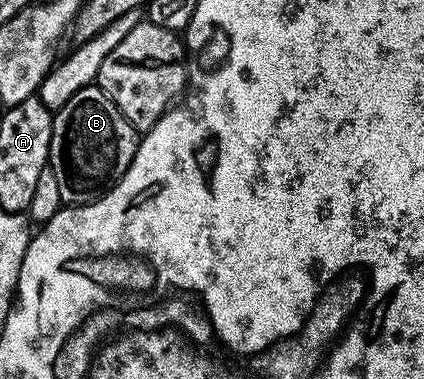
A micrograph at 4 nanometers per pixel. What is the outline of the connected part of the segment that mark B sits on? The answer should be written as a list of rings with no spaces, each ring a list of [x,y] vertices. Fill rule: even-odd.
[[[97,85],[75,92],[75,96],[71,96],[71,100],[67,100],[67,104],[63,104],[63,108],[54,113],[49,149],[48,167],[54,170],[59,182],[62,203],[83,206],[86,202],[94,202],[96,198],[103,197],[127,172],[137,151],[138,141],[139,131],[127,120],[127,116],[123,116],[123,112],[119,112],[119,108],[115,108],[113,101]]]

